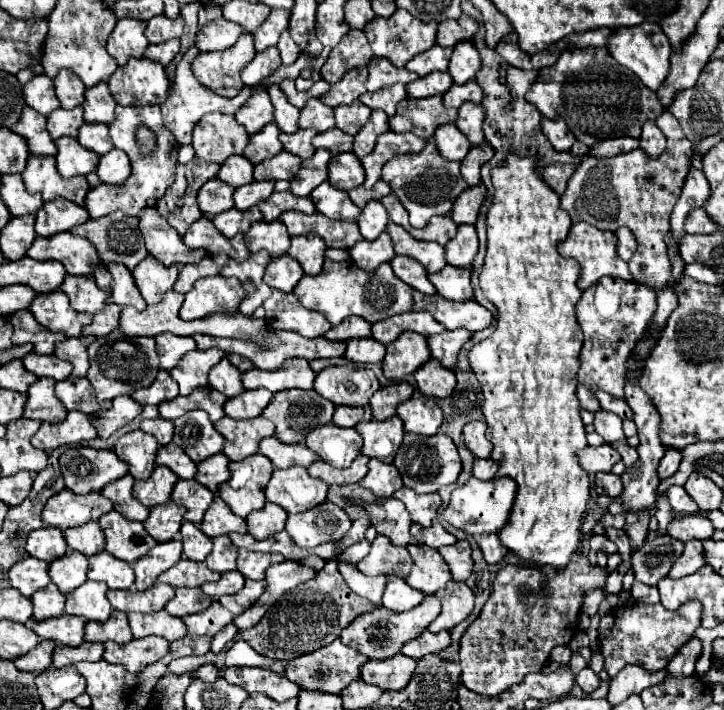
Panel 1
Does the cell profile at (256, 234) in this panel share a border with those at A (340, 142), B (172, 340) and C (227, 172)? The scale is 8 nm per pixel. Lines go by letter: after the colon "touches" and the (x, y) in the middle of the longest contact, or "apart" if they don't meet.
A: apart
B: apart
C: apart

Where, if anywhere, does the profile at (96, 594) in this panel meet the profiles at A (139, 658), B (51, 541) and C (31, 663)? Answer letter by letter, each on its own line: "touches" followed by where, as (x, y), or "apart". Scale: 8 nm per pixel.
A: apart
B: apart
C: apart

